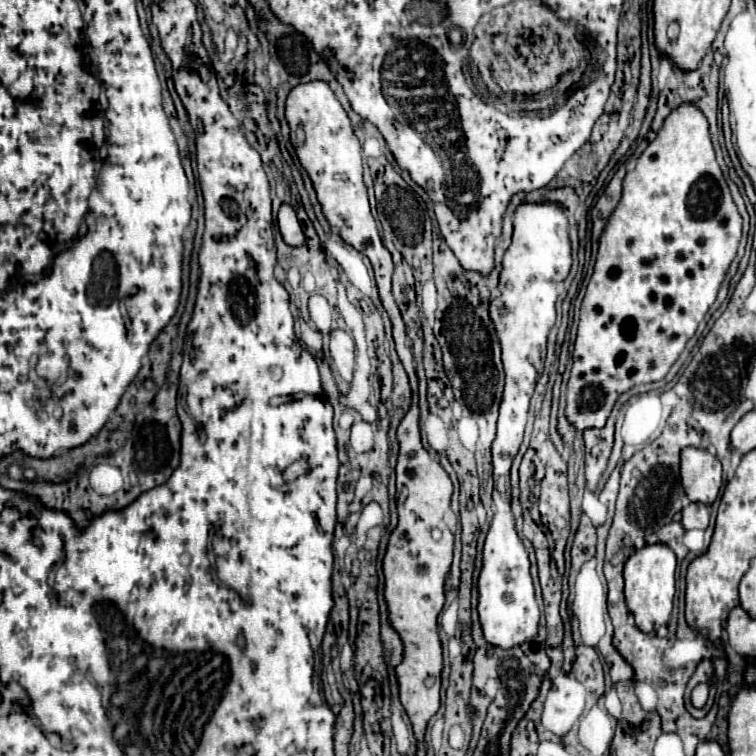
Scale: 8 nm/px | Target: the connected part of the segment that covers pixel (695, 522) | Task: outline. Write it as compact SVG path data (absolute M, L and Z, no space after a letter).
M689 504L683 508L683 520L681 520L685 530L707 530L709 526L709 508L703 504Z

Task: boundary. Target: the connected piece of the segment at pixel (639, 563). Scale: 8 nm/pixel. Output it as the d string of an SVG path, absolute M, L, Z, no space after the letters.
M647 544L625 562L623 574L627 606L635 616L635 624L639 626L639 630L653 632L657 626L667 624L675 598L675 568L677 558L667 544Z

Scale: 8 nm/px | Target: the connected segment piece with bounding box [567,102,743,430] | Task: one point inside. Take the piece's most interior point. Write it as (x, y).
(664, 254)

